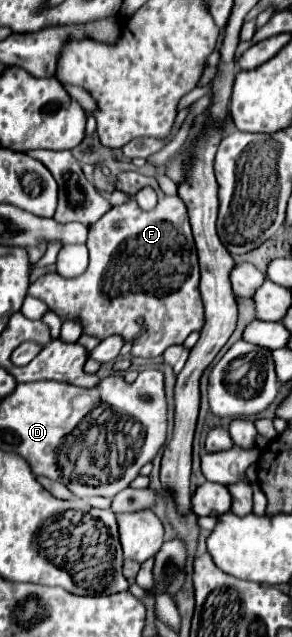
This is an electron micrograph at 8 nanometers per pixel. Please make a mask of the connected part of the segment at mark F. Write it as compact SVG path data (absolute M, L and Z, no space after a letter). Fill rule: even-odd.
M120 173L116 187L130 195L138 193L140 187L152 187L158 193L158 205L150 213L142 211L134 199L124 205L112 207L88 229L86 246L89 252L89 264L78 279L62 279L58 273L46 273L34 283L30 283L28 293L44 301L62 321L76 321L84 333L106 339L114 333L120 333L124 341L134 341L134 357L158 357L166 347L184 343L192 331L200 331L204 325L204 307L198 291L198 257L188 223L186 203L178 203L174 195L166 195L154 177L140 173ZM136 319L144 319L144 327L138 327Z

